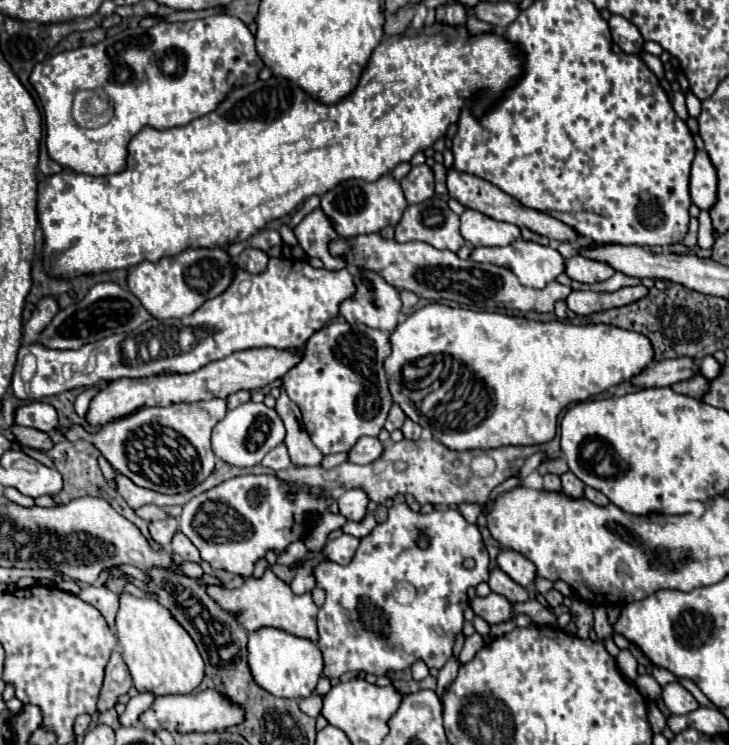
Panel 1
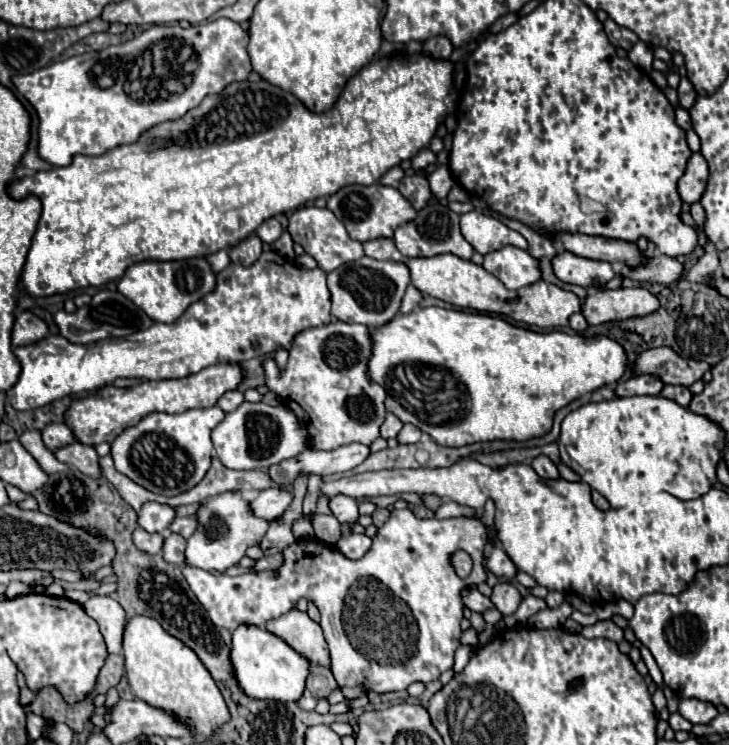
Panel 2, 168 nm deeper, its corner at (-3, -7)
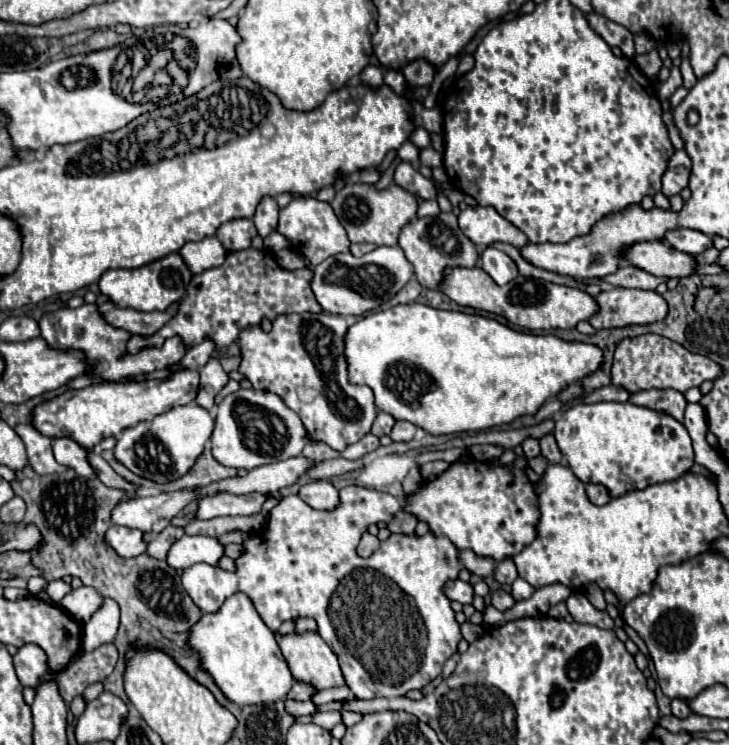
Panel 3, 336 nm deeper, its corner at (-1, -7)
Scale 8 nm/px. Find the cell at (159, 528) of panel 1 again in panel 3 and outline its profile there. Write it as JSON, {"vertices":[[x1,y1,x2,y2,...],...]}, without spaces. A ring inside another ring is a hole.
{"vertices":[[112,525,106,535,104,541,120,555,120,557,136,557,140,553,146,551,146,543,142,541,142,533,136,529,128,529,128,527,120,527,120,525]]}

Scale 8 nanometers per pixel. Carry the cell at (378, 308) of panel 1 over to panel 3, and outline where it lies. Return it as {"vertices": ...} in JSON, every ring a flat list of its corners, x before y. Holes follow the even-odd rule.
{"vertices":[[376,247,374,251,354,257,352,253,340,253,324,259,312,267,312,293,320,307,334,315,364,315,370,309,390,301,414,275,412,263,404,251,394,247]]}

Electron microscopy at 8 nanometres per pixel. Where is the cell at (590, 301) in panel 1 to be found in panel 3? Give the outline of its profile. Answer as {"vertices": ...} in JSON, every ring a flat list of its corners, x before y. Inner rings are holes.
{"vertices":[[618,287,602,291,596,301,600,311,590,319,594,329,648,325,668,315,668,303,656,291]]}

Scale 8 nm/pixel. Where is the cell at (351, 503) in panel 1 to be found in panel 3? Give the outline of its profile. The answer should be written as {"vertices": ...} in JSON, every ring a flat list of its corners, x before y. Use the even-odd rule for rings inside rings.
{"vertices":[[312,481,300,487,300,499,314,509,330,511,338,505,338,489,328,481]]}

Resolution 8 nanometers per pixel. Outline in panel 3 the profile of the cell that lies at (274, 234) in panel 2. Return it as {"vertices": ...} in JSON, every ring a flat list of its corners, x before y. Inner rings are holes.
{"vertices":[[264,197,258,207,256,207,256,215,252,217,258,235,266,237,268,233,272,233,278,225,278,203,274,197]]}

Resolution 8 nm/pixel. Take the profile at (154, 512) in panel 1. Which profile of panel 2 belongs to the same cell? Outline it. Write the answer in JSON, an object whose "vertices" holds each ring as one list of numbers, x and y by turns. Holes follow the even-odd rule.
{"vertices":[[178,517,178,519,174,519,174,523,170,523,170,527,168,527,168,531,172,531,172,533,178,533,178,535,182,535,182,537,190,537,192,533,194,533,194,529,196,529,196,519,194,517]]}

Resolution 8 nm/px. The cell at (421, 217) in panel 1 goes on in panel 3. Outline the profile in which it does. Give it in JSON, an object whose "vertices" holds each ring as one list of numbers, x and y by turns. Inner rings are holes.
{"vertices":[[440,213,436,217,420,217,408,223,400,233,400,247,406,259,414,265,416,279,426,289,440,289,444,271,448,267,476,267,476,245,460,231,454,213]]}

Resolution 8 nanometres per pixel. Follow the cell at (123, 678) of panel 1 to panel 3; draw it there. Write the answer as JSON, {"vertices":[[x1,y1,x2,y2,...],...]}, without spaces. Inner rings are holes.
{"vertices":[[106,643,96,651,84,653,80,661,68,665,62,673,56,675,60,695,64,697,64,701,70,703,76,695,82,695,82,691,88,685,108,677,114,671,116,661,118,661,116,647,112,643]]}

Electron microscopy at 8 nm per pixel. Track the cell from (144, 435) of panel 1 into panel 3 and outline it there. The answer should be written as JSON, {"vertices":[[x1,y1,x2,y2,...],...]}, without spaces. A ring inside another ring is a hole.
{"vertices":[[196,403,174,407,162,415,156,415,150,421,142,421,134,427,124,429,122,437,114,447,114,455,132,473,146,477,154,483,168,483,182,477,194,465,198,455,204,451,212,429,214,417,204,407]]}

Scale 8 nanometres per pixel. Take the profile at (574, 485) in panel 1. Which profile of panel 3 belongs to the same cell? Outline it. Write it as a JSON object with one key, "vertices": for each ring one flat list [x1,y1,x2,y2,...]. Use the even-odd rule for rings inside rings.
{"vertices":[[548,433,548,435,544,435,544,437,540,439,540,449,542,449,542,455,544,455,550,463,560,463,560,461,562,461,562,453,560,453,560,449,556,447,556,439,554,439,552,433]]}

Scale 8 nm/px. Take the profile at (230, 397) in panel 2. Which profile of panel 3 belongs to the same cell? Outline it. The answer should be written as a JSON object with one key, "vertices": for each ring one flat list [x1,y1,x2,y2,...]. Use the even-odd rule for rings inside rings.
{"vertices":[[210,357,210,361,200,369,200,391,196,395,196,403,212,413,214,397,226,383,228,383,228,375,222,369,220,361,216,357]]}

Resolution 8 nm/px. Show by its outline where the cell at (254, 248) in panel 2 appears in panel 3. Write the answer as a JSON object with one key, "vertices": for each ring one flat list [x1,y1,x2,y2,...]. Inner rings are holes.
{"vertices":[[232,219,228,223,222,223,220,231,216,231,216,237,220,239,226,251,248,249,256,235,258,233,252,219]]}

